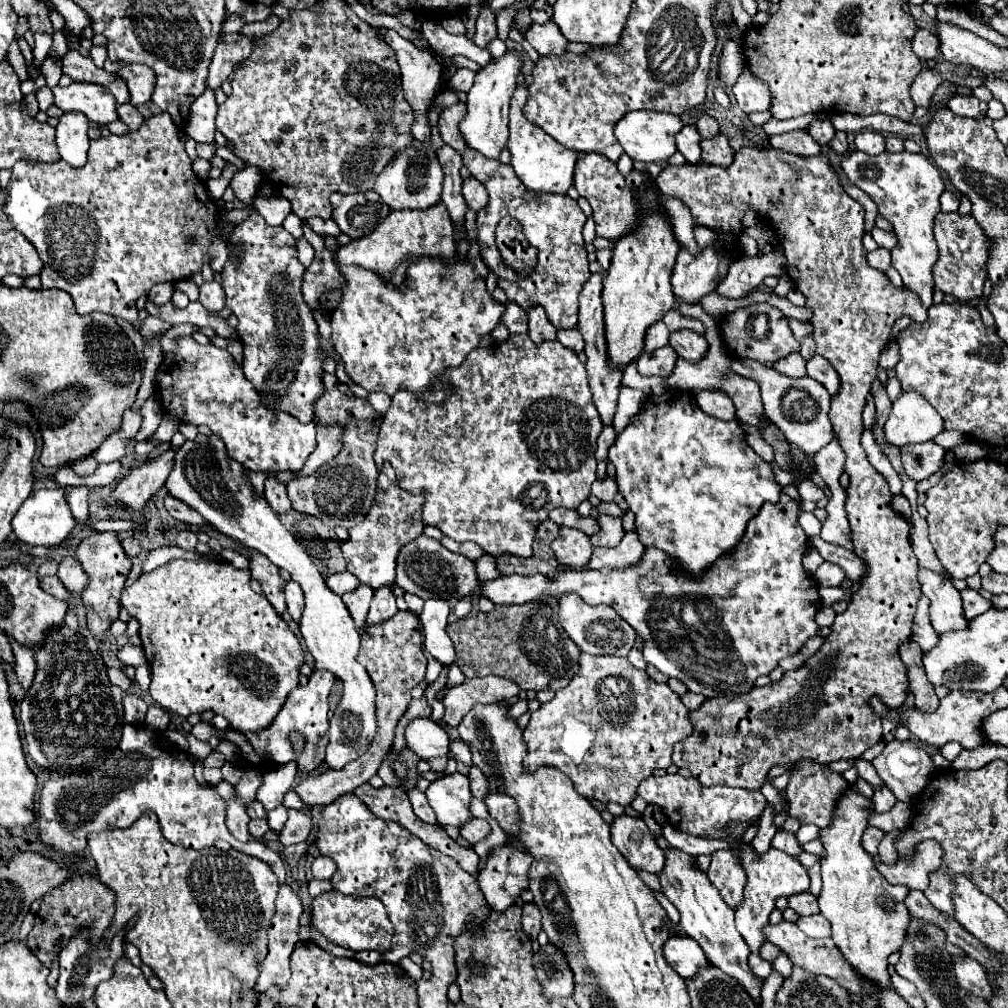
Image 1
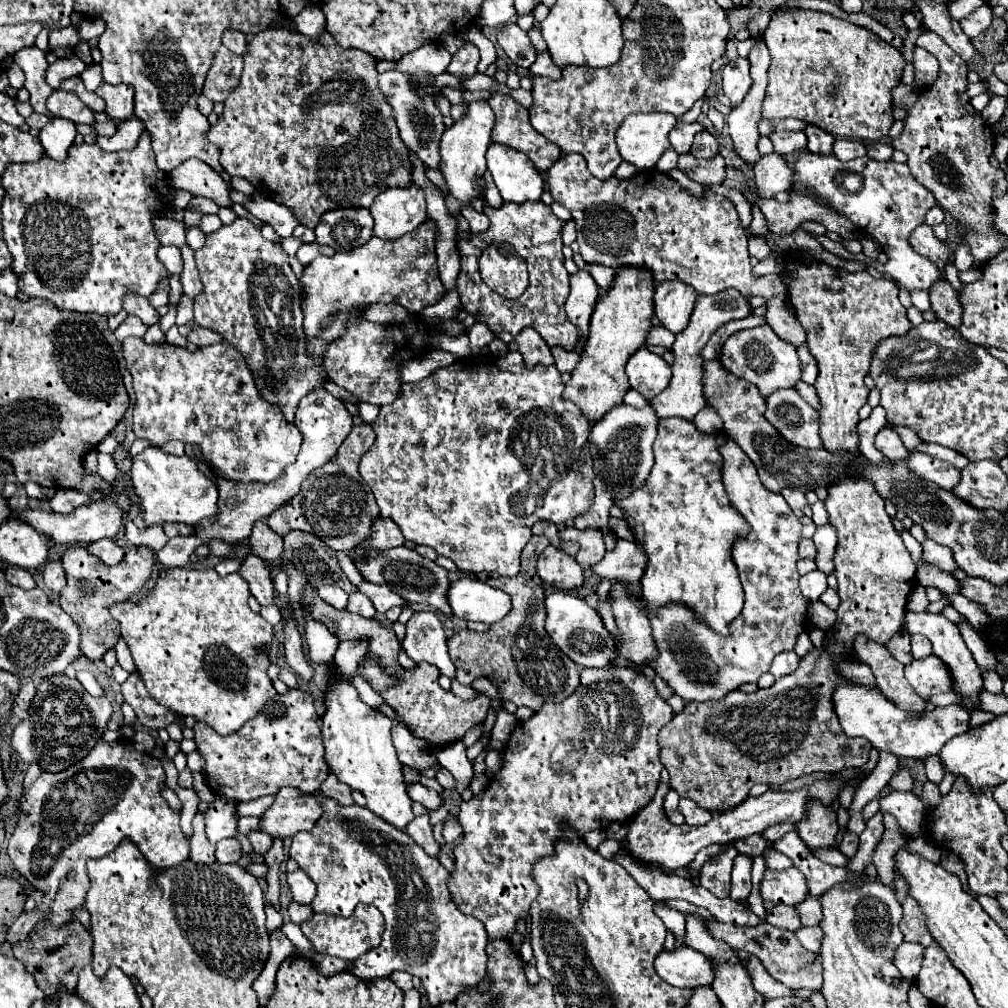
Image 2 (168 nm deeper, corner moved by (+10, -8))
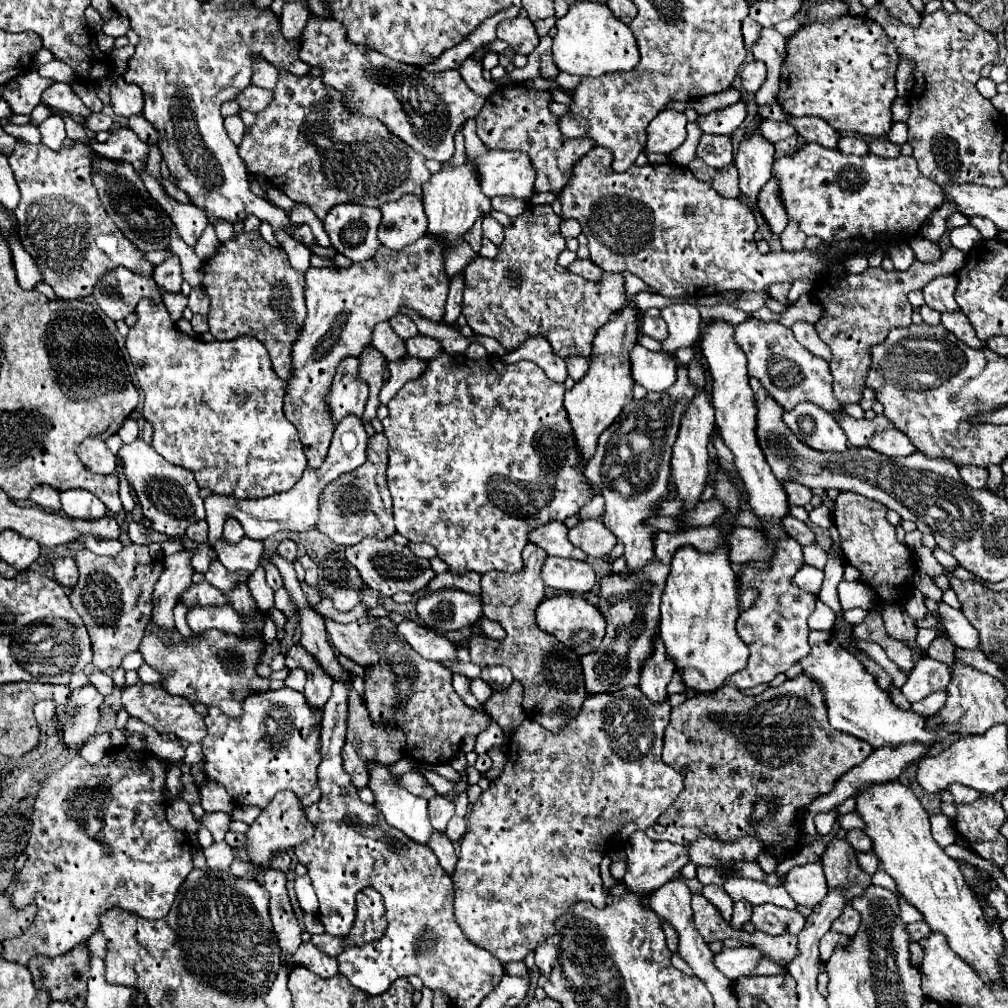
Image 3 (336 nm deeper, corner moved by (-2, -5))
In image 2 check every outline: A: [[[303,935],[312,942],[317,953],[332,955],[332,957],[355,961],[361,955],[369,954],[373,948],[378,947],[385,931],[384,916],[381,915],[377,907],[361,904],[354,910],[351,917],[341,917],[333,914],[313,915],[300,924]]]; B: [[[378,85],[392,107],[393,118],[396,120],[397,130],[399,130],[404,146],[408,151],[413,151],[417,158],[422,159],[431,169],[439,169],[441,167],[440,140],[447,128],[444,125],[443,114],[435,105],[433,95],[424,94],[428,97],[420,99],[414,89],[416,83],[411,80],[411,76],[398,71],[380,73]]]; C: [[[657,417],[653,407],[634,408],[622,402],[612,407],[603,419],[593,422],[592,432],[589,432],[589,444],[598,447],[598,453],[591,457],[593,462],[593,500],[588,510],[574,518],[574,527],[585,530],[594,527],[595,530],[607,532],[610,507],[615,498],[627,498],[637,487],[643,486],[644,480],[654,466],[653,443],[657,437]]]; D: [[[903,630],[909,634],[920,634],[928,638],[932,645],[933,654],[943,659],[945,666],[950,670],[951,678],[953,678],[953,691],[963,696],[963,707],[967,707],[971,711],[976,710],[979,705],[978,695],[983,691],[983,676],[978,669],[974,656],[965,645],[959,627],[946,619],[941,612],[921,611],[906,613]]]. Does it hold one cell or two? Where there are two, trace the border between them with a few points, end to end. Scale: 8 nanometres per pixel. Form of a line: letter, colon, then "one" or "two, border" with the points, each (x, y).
A: one
B: one
C: one
D: one

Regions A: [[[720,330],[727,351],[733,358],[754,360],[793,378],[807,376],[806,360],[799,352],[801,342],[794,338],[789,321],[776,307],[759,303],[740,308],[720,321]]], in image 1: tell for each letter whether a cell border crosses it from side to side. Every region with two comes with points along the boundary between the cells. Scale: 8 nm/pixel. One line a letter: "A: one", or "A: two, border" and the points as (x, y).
A: two, border (798, 352), (788, 354), (778, 360), (773, 367)

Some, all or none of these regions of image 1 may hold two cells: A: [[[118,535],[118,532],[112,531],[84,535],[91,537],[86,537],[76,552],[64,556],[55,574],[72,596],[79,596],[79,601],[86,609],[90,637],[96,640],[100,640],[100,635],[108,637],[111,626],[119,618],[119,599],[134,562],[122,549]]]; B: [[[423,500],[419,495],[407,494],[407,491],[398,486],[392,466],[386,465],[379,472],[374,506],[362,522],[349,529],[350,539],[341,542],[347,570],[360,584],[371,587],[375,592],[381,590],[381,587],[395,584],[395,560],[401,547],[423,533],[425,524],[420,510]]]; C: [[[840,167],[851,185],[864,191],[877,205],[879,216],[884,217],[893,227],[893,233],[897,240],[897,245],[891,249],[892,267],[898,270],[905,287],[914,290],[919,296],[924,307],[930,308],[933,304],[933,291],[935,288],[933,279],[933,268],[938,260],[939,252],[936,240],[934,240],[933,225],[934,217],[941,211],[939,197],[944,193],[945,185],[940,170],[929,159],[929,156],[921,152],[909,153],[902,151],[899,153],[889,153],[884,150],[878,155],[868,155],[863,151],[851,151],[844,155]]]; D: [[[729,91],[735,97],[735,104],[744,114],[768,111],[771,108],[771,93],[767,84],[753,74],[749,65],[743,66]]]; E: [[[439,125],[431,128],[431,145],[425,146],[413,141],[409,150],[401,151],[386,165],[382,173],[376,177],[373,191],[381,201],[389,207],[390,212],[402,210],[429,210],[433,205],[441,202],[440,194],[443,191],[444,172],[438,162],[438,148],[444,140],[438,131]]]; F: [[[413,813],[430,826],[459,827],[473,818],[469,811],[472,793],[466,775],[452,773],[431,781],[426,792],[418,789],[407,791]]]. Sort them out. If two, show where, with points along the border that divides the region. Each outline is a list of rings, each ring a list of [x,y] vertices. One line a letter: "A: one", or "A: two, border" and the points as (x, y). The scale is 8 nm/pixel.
A: two, border (73, 553), (86, 575), (86, 583), (79, 596)
B: one
C: one
D: one
E: one
F: two, border (425, 792), (429, 806), (439, 825)

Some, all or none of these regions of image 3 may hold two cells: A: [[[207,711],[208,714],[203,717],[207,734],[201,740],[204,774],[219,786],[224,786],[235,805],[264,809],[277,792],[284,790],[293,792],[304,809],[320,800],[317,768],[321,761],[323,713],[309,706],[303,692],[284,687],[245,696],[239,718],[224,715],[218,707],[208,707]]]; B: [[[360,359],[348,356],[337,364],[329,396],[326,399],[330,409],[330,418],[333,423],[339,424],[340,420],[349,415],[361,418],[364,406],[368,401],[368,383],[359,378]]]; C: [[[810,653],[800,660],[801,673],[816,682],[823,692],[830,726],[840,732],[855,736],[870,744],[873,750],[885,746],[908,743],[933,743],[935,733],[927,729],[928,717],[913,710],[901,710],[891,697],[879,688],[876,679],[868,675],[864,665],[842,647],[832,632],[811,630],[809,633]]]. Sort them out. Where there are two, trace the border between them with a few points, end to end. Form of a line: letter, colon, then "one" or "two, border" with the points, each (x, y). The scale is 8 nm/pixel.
A: one
B: one
C: one

